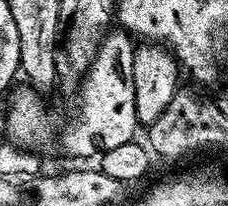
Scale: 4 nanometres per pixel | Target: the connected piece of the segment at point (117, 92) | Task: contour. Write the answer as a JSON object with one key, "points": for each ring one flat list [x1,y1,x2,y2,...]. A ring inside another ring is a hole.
{"points":[[125,31,114,32,107,32,106,36,102,38,98,45,96,59,90,65,90,70,86,72,82,84,77,90,78,113,82,116,82,121,68,126,62,133,62,149,66,153,71,153,74,157,90,157,93,153,101,155,112,151,112,147,121,147,123,143,135,140,136,134,134,132,139,132,140,129,136,119,136,87,132,87,132,67,134,66,136,45,131,34]]}

